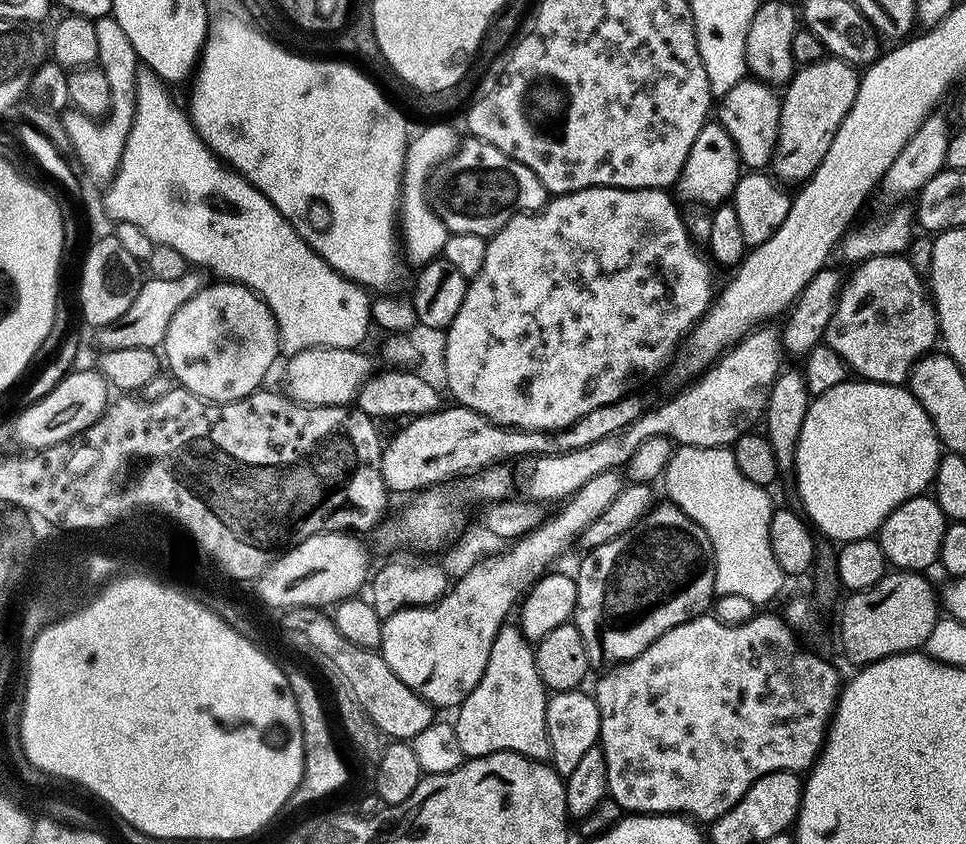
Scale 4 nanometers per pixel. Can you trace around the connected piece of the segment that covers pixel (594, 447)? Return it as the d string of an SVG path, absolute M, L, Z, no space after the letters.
M637 419L630 426L615 432L606 439L600 439L588 447L582 447L578 451L556 453L554 456L539 456L521 461L517 475L524 480L525 497L539 502L561 501L577 492L582 485L585 485L590 478L596 477L600 472L607 472L627 465L628 460L633 456L634 450L641 445L641 442L649 439L644 432L642 419Z

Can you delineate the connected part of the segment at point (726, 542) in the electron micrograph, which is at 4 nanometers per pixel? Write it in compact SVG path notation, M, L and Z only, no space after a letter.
M677 447L664 469L667 499L698 522L711 540L716 558L715 593L740 596L754 604L775 598L786 577L770 549L770 518L774 503L763 485L750 482L734 462L731 449Z

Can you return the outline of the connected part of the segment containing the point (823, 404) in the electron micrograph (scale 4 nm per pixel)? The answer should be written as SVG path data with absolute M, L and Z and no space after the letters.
M845 382L834 386L834 390L826 390L826 394L815 397L809 403L806 422L802 422L802 434L798 438L796 447L796 492L800 495L800 500L804 503L802 512L805 517L814 525L815 531L821 537L833 542L847 542L849 540L861 540L867 536L875 537L879 533L884 519L890 515L902 502L910 498L927 493L933 487L936 478L936 467L940 465L942 455L942 445L936 436L936 427L932 424L932 419L926 414L922 407L907 387L894 384L873 384L871 382Z

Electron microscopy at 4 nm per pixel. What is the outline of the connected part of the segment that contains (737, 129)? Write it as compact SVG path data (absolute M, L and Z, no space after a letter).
M755 78L740 80L724 96L719 97L718 122L734 138L740 163L748 170L764 170L776 156L776 139L780 133L780 101L777 89Z

